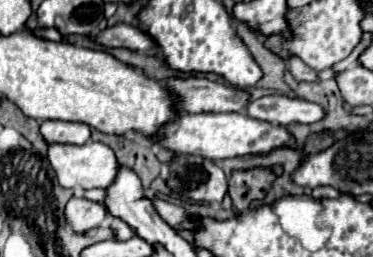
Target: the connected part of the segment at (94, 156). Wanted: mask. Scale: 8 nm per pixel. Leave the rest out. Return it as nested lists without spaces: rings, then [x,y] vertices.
[[[88,142],[82,146],[74,144],[48,144],[48,160],[58,176],[62,188],[108,188],[116,176],[118,162],[114,152],[102,142]]]

